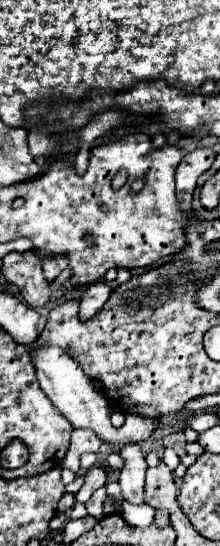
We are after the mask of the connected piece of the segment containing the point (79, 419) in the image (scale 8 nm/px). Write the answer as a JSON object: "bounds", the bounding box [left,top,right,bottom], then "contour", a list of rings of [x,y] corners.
{"bounds":[34,346,158,446],"contour":[[[50,346],[50,348],[44,348],[44,350],[36,350],[34,362],[36,362],[40,388],[52,400],[52,404],[60,412],[64,412],[64,418],[74,428],[92,430],[102,442],[106,442],[110,446],[124,446],[128,442],[144,440],[158,426],[158,420],[144,420],[144,416],[127,414],[125,424],[120,428],[114,428],[110,424],[110,410],[108,410],[108,404],[106,404],[104,396],[98,394],[98,390],[92,386],[90,378],[82,372],[82,368],[76,362],[70,360],[70,356],[66,356],[66,352],[62,348]]]}

